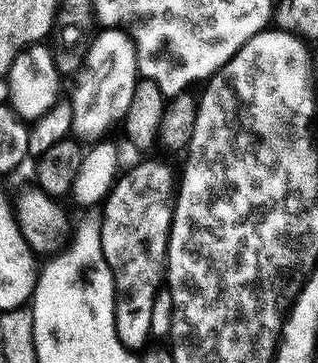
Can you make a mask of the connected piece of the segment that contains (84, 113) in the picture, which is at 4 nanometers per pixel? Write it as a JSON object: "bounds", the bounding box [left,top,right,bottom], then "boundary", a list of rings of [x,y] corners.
{"bounds":[69,29,141,143],"boundary":[[[123,29],[98,30],[100,33],[86,46],[87,54],[83,57],[83,66],[75,77],[75,90],[69,94],[73,107],[71,133],[87,143],[95,143],[111,128],[118,126],[133,103],[133,87],[141,80],[139,64],[135,54],[135,42]]]}

